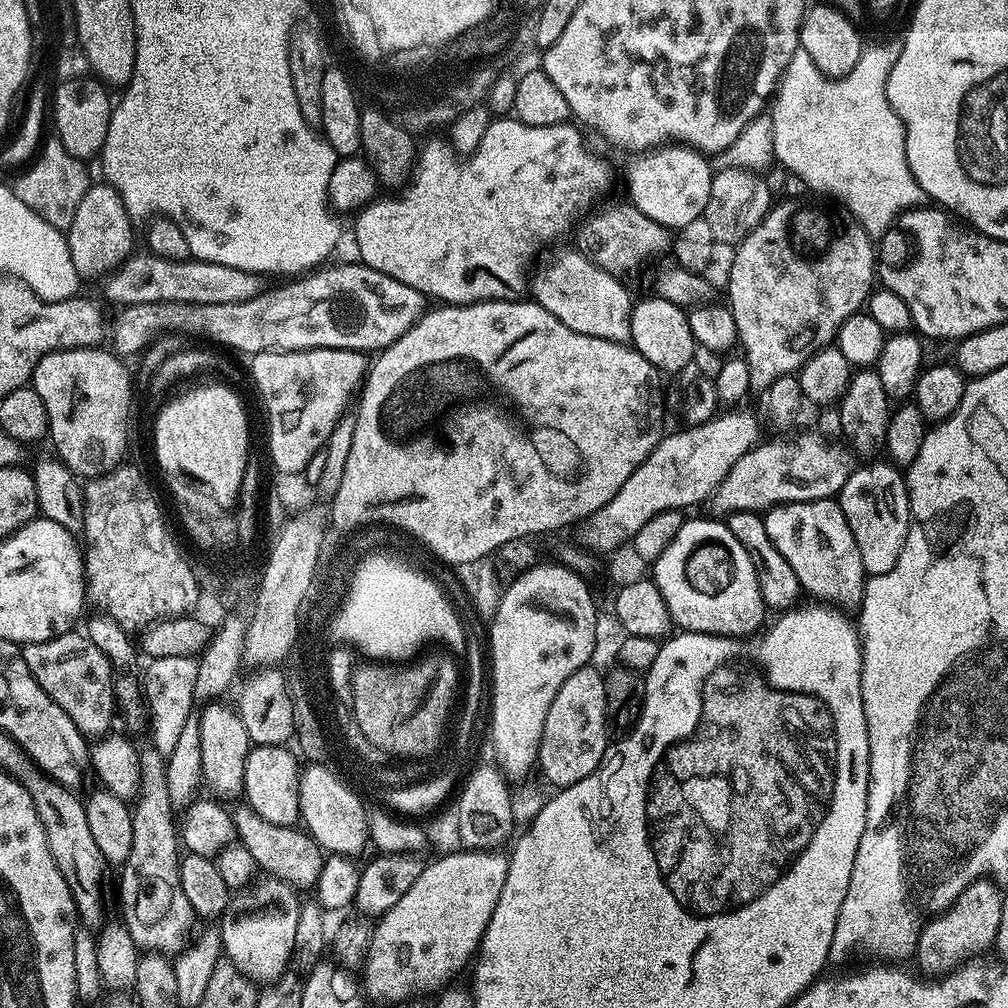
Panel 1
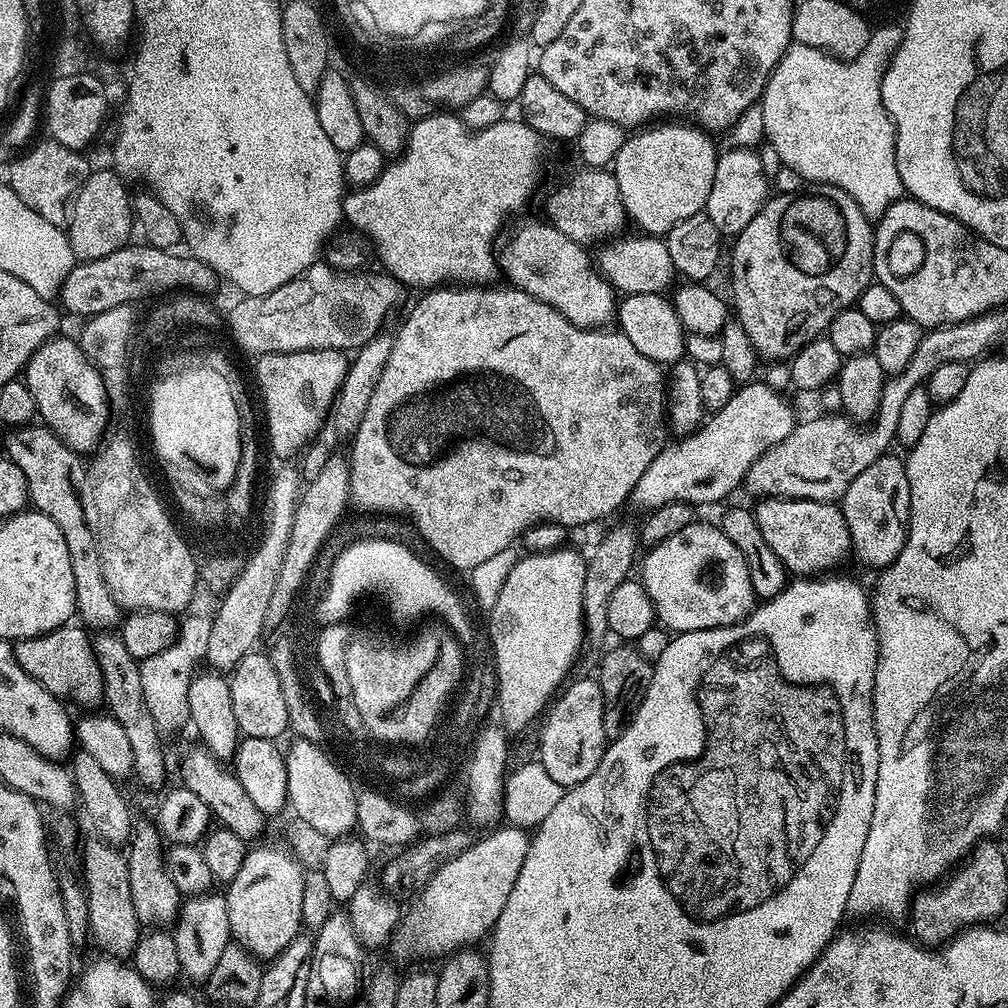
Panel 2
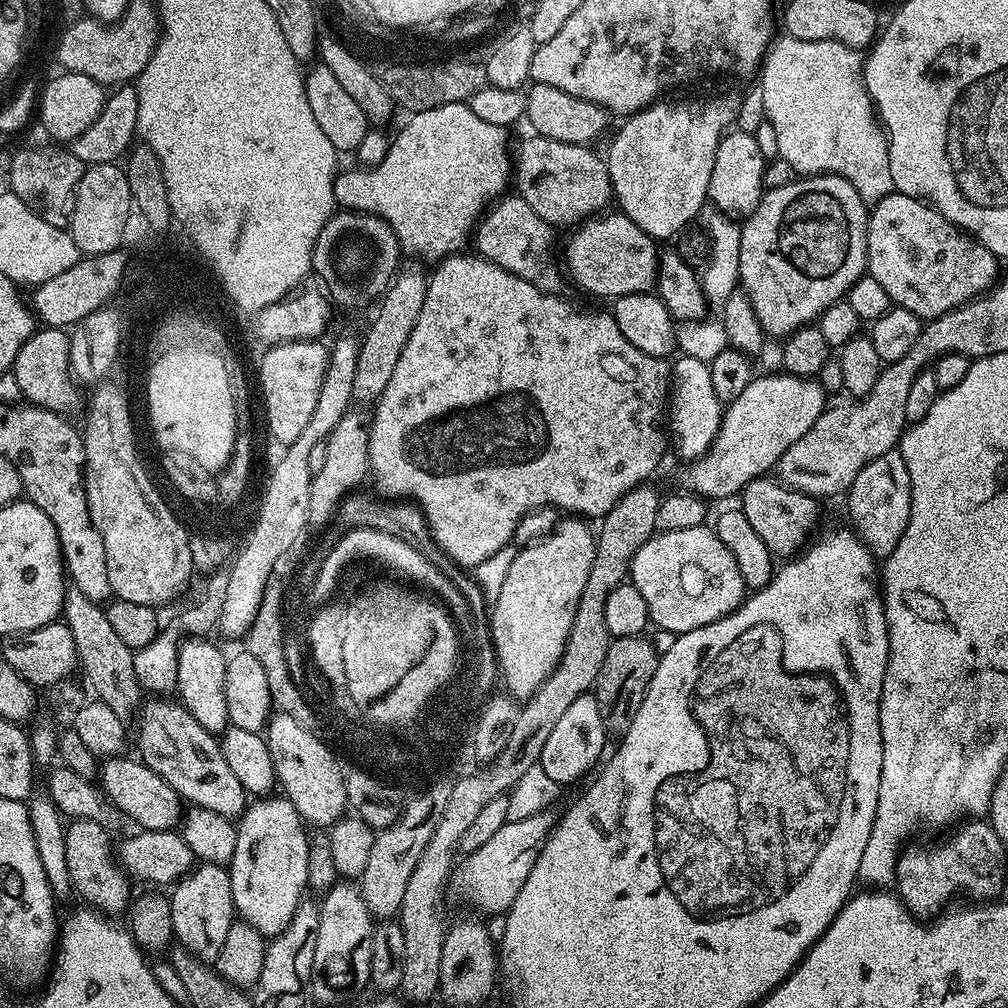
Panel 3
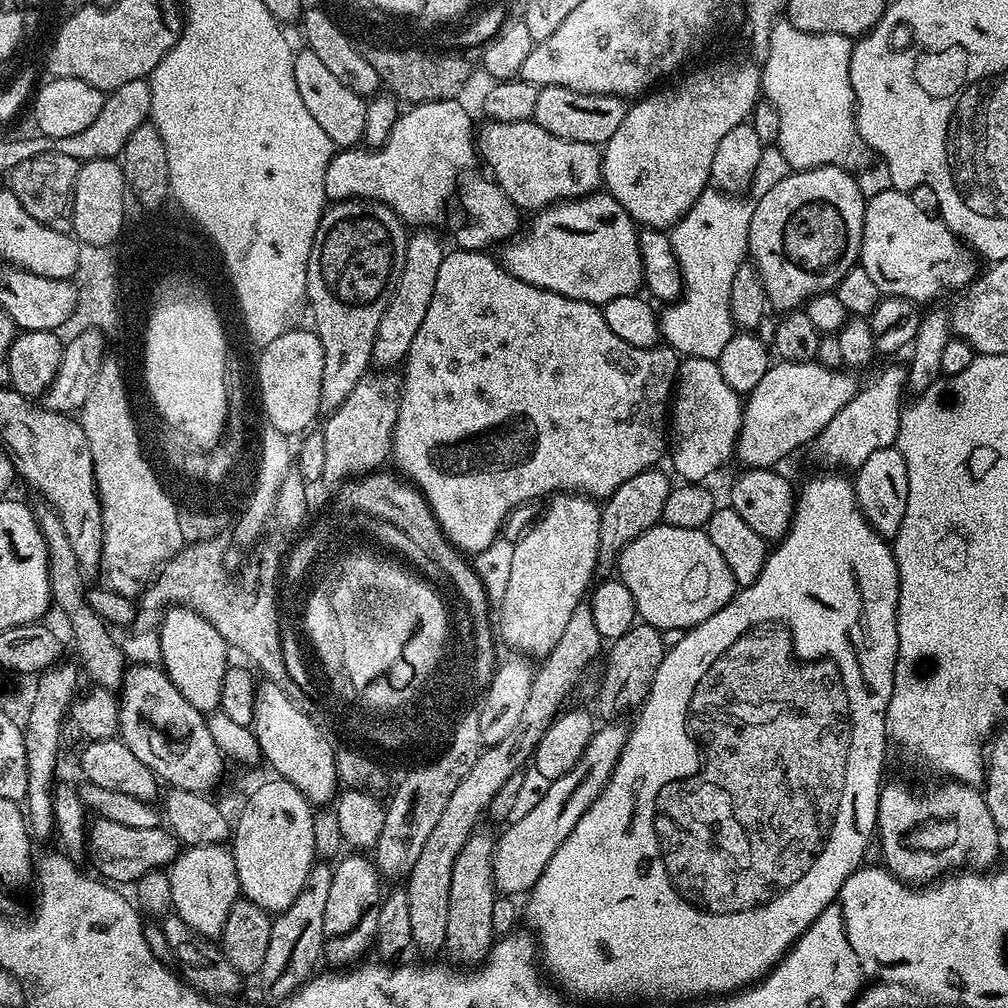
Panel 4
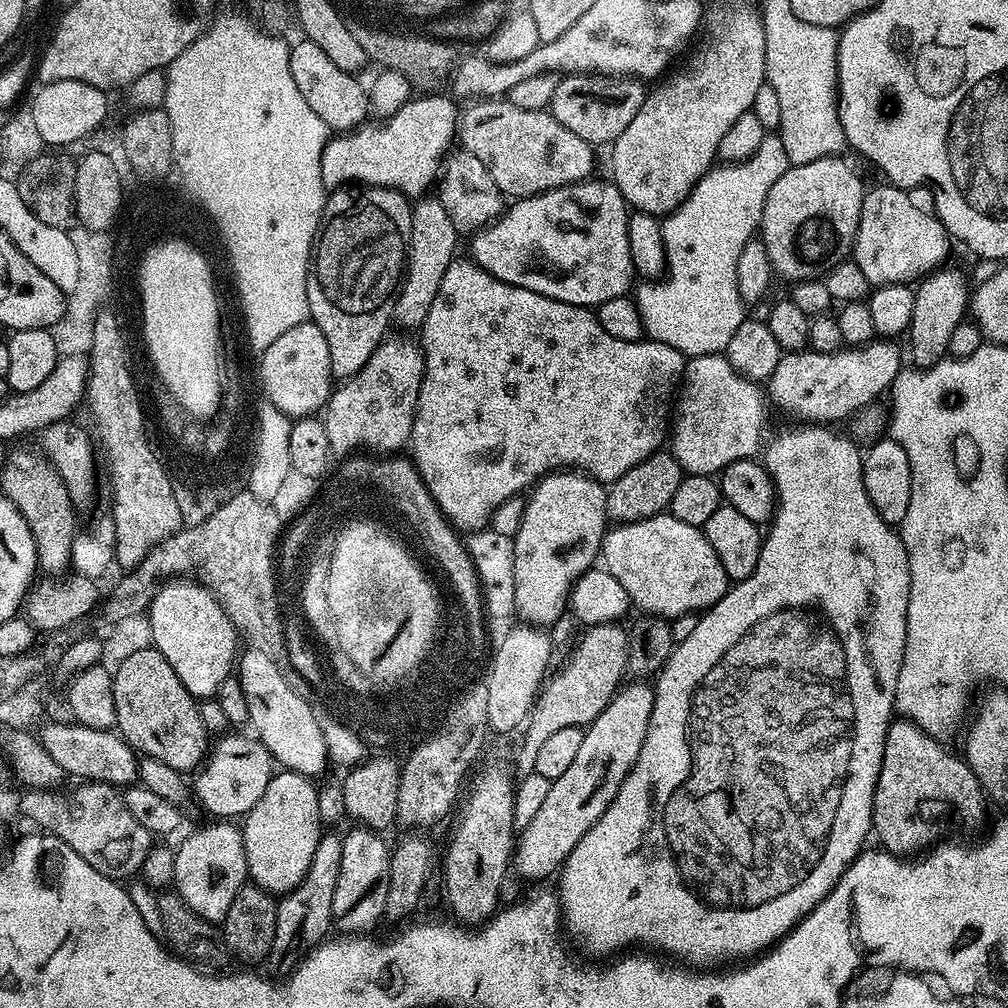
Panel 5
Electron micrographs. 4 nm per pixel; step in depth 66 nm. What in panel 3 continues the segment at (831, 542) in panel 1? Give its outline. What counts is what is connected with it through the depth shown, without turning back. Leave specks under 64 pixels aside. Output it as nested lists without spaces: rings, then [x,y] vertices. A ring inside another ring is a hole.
[[[768,476],[751,480],[743,492],[739,493],[738,507],[744,511],[750,526],[754,526],[758,538],[766,542],[771,552],[777,557],[784,556],[780,558],[792,558],[809,543],[810,537],[817,531],[816,519],[820,516],[820,508],[816,504],[819,503],[817,497],[807,496],[805,492],[796,492],[773,480]]]

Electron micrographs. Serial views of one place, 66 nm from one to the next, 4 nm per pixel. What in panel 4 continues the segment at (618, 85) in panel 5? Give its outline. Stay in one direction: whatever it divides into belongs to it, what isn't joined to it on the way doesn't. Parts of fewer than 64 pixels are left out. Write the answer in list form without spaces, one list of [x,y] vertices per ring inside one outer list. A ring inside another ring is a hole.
[[[549,84],[540,88],[538,102],[534,102],[532,119],[538,126],[550,130],[550,134],[558,138],[603,146],[613,137],[614,130],[621,125],[625,111],[625,101],[619,96],[575,92],[569,88]]]

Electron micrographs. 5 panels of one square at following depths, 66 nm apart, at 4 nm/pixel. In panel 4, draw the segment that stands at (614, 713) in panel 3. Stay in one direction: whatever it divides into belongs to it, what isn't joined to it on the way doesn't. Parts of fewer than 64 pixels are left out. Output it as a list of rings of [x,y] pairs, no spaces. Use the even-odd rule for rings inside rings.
[[[643,622],[632,625],[626,634],[611,641],[608,661],[604,664],[604,677],[600,680],[600,694],[596,698],[595,711],[605,717],[608,722],[616,722],[627,712],[635,713],[650,694],[650,686],[654,682],[654,674],[658,674],[658,666],[662,666],[662,658],[666,649],[663,646],[661,629]]]

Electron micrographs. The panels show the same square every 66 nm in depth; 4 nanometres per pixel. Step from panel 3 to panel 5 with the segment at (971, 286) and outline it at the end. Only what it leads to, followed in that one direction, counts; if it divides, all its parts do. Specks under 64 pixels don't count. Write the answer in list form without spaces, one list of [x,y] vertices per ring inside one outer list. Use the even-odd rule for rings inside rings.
[[[887,182],[865,191],[851,259],[866,274],[869,285],[916,282],[947,261],[950,237],[944,223],[931,211],[923,212],[908,196],[905,189]]]

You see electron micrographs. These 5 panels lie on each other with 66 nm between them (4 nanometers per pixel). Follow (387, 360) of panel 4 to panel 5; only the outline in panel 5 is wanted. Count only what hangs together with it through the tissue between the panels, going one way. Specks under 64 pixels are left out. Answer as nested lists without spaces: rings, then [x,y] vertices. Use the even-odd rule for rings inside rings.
[[[425,195],[412,204],[408,268],[404,271],[398,302],[394,302],[392,311],[395,327],[418,330],[424,325],[426,314],[430,314],[430,306],[438,294],[438,286],[442,286],[442,274],[446,274],[457,255],[456,240],[458,233],[454,230],[454,222],[450,222],[446,206],[442,206],[442,202],[435,195]]]

